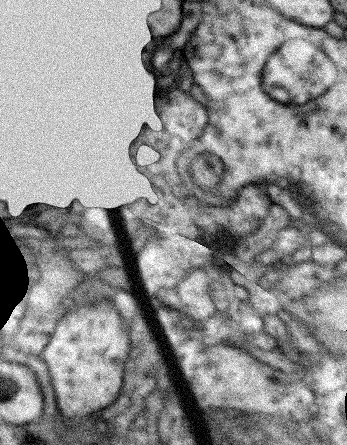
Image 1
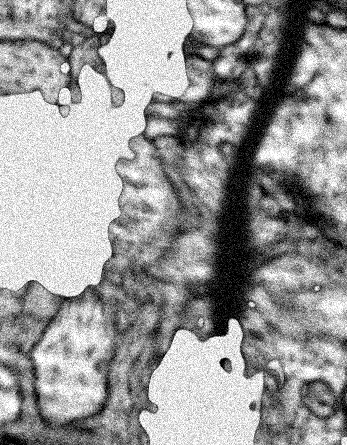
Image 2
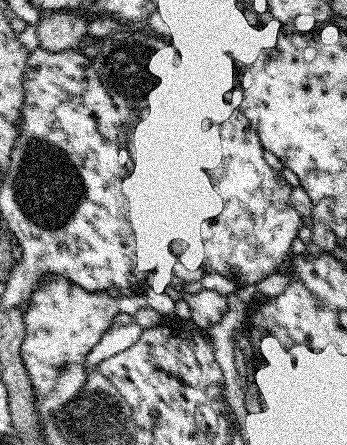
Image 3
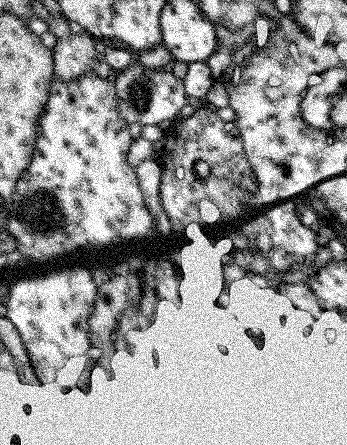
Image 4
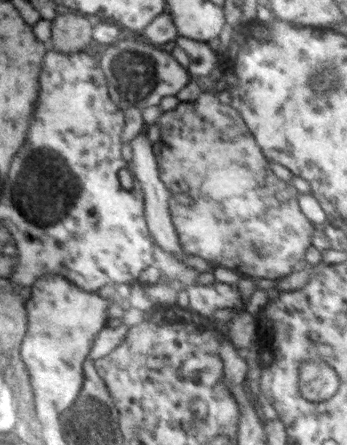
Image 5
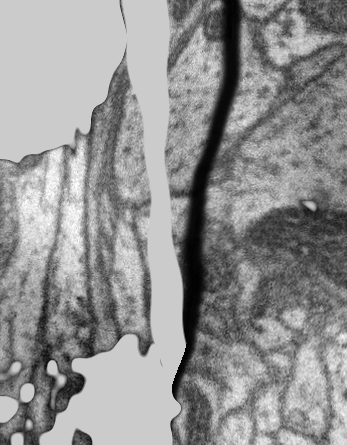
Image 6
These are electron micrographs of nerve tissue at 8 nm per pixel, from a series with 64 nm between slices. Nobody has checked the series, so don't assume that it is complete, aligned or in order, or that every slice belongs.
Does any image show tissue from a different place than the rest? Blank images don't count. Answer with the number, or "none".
6

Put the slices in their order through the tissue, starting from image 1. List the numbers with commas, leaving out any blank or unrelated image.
1, 2, 4, 5, 3

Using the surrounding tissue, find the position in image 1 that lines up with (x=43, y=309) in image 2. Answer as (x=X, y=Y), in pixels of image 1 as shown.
(x=46, y=312)

